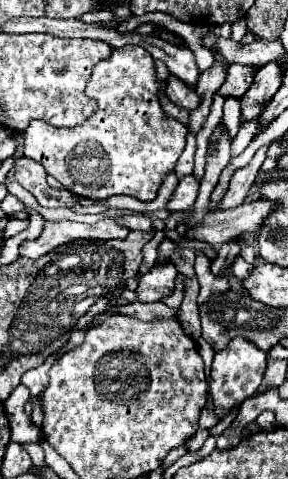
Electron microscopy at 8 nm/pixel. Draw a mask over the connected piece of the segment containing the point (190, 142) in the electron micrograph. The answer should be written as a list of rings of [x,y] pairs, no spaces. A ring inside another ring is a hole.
[[[189,132],[189,134],[187,134],[187,148],[185,148],[185,152],[181,154],[181,158],[177,160],[177,166],[175,166],[175,174],[177,174],[179,178],[193,174],[193,158],[195,158],[195,150],[197,150],[195,134]]]

